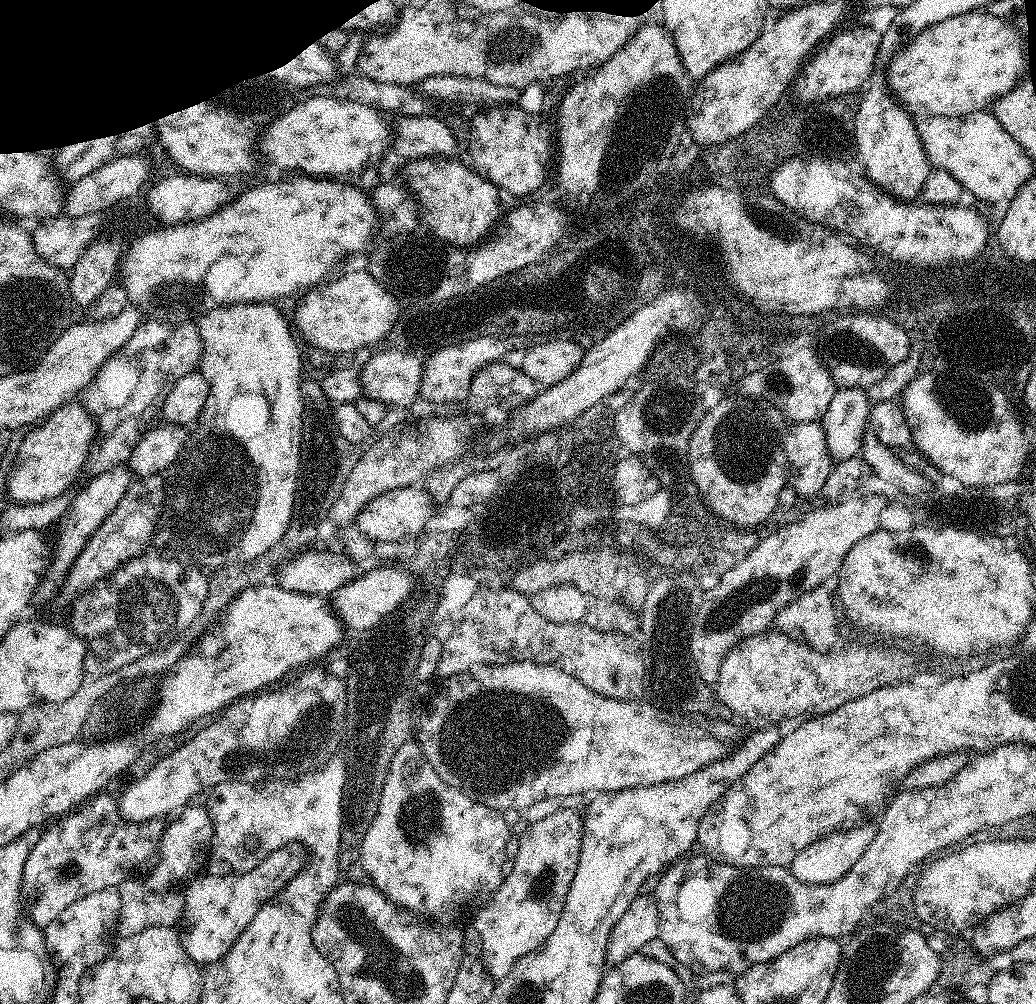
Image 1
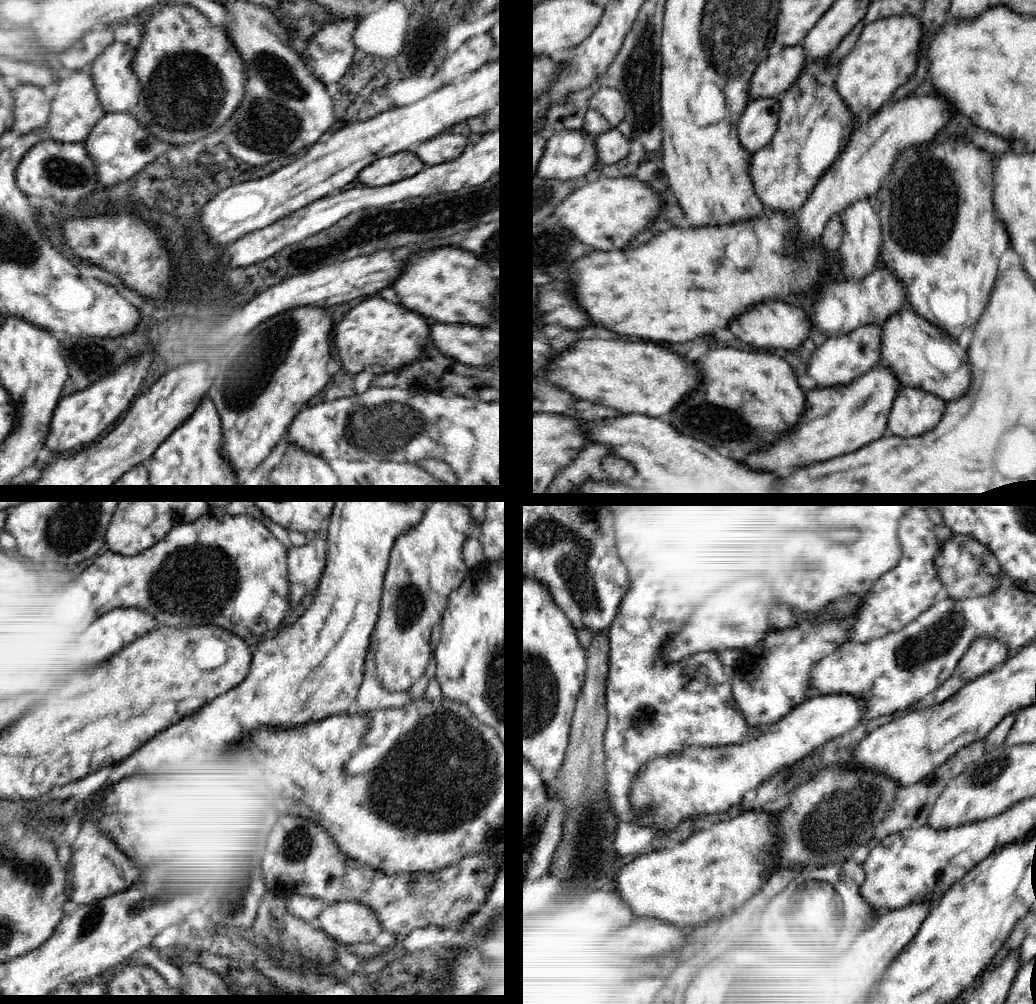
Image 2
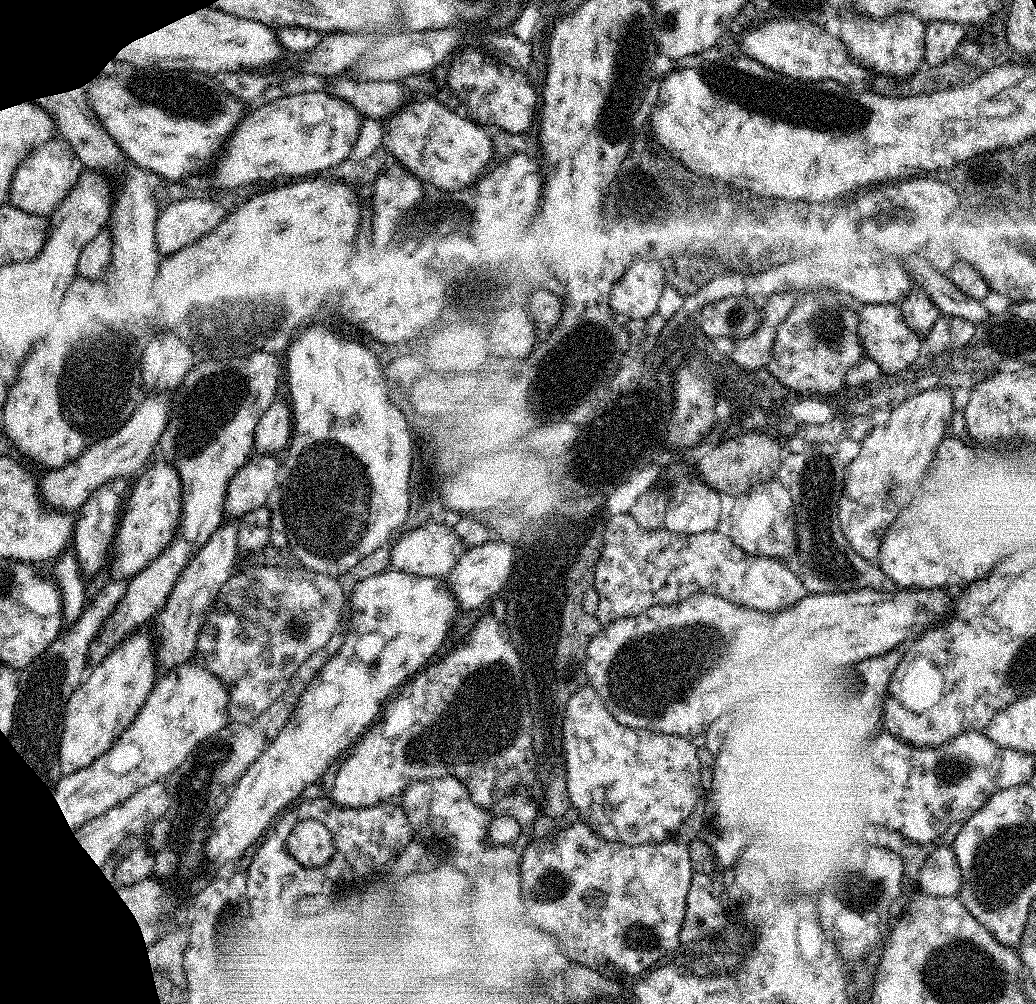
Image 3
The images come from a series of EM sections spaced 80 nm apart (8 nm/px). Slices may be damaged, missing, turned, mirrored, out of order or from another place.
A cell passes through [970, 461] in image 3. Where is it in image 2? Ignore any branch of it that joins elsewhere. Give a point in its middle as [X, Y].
[97, 870]

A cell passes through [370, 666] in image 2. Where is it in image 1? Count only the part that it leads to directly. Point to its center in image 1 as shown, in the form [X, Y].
[537, 810]

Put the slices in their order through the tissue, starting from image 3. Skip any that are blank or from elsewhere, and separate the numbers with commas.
3, 1, 2

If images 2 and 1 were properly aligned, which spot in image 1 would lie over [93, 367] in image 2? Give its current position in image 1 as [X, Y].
[830, 133]

